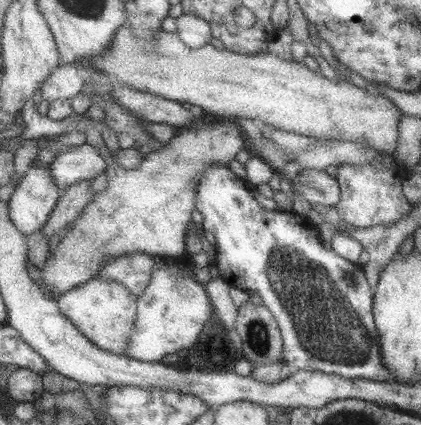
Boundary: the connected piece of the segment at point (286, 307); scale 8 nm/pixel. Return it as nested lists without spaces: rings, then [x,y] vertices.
[[[225,162],[208,166],[208,169],[204,170],[202,180],[200,180],[197,185],[197,191],[198,196],[196,197],[196,201],[198,202],[198,211],[203,217],[202,226],[205,231],[213,233],[216,238],[215,264],[219,276],[228,281],[231,287],[241,288],[241,290],[249,294],[255,292],[255,294],[261,297],[261,300],[263,300],[262,304],[273,313],[280,328],[283,343],[283,361],[285,363],[289,363],[294,370],[319,370],[327,374],[338,374],[343,378],[357,377],[367,380],[373,379],[394,382],[396,374],[391,374],[381,360],[379,333],[376,329],[372,311],[374,292],[368,285],[367,277],[360,264],[355,264],[339,256],[339,254],[331,249],[328,244],[321,239],[318,226],[315,226],[306,216],[283,210],[269,211],[261,207],[261,204],[259,204],[255,196],[253,196],[253,192],[247,180],[237,176]]]

